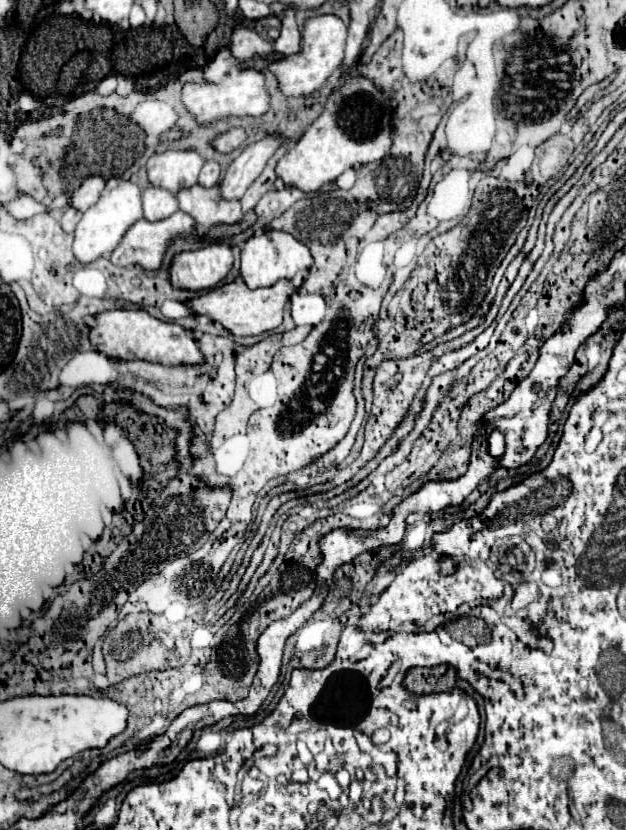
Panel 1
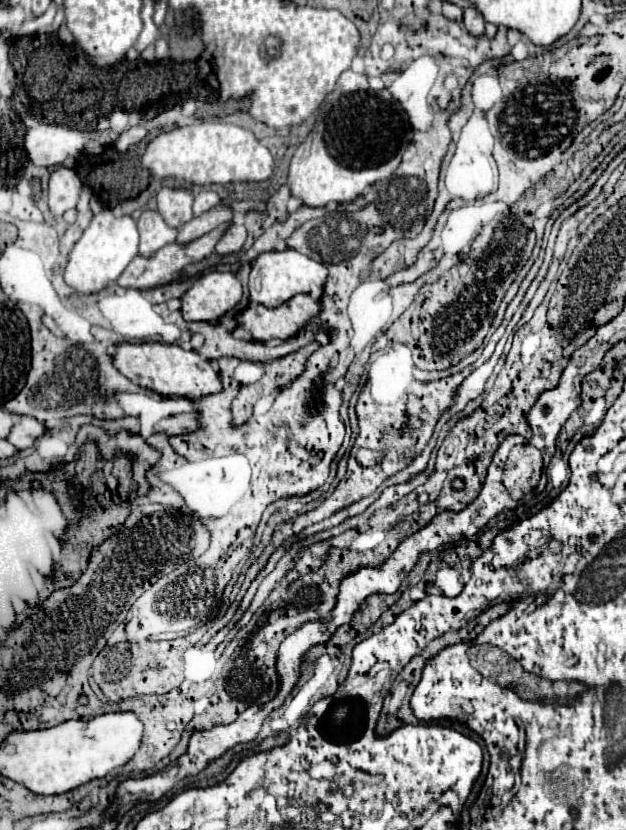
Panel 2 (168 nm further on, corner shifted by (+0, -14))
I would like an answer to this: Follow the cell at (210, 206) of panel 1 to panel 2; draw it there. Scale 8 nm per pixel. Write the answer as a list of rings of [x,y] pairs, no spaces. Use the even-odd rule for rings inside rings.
[[[233,224],[231,230],[219,240],[215,252],[221,254],[221,256],[239,252],[239,250],[243,250],[245,240],[247,240],[247,230],[245,230],[245,226],[243,226],[243,224]]]

